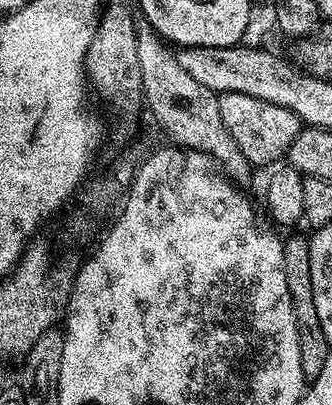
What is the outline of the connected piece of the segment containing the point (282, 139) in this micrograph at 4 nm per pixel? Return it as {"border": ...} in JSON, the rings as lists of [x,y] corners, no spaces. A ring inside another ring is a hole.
{"border":[[[225,91],[219,94],[219,107],[221,108],[221,120],[225,120],[225,128],[229,128],[229,136],[237,140],[237,148],[241,148],[245,160],[251,162],[252,167],[267,166],[270,162],[286,159],[287,150],[295,142],[301,129],[301,121],[289,108],[273,104],[269,100],[257,99],[242,92]]]}

